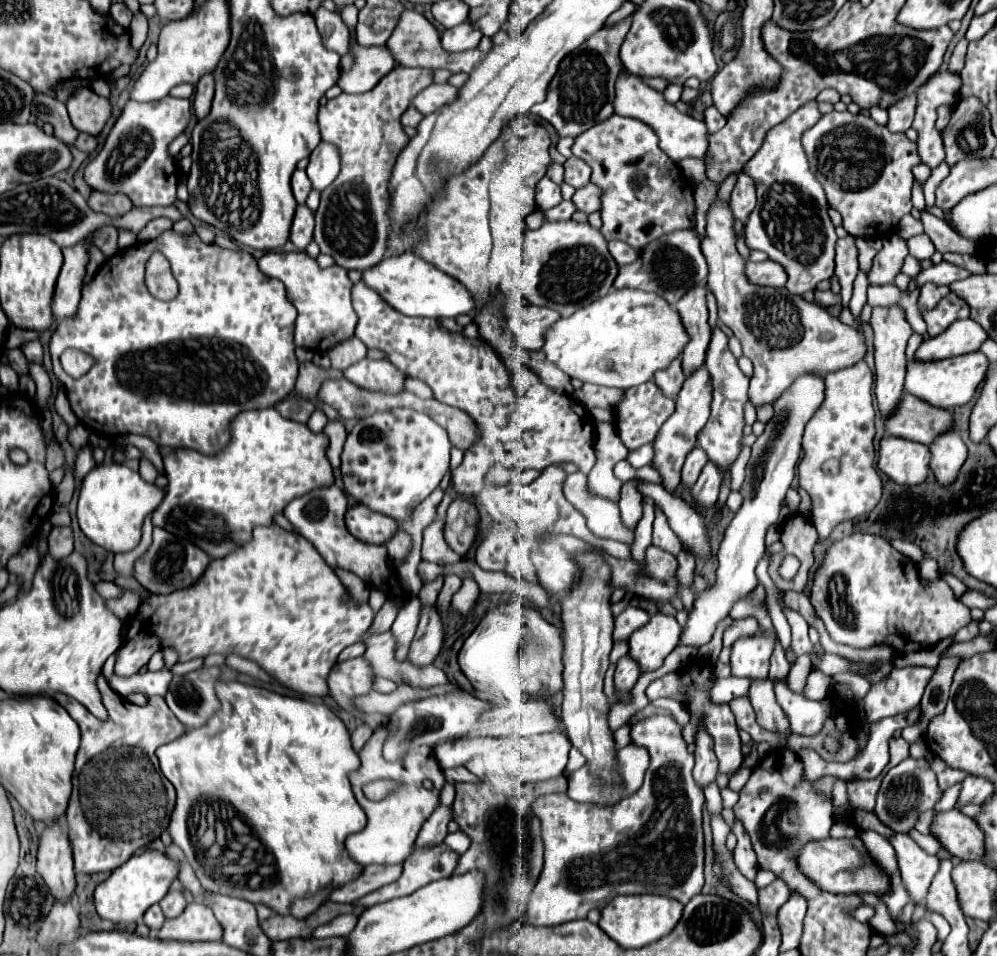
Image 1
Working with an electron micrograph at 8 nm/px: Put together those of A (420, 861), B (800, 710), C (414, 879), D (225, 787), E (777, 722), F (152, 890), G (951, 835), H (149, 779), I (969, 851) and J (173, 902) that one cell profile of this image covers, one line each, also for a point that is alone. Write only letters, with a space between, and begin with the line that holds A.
A C
B
D
E
F
G I
H
J

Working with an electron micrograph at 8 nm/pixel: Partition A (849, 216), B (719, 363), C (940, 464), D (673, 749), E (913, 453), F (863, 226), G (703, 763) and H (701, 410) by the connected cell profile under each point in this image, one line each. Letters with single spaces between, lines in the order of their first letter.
A F
B
C
D
E
G
H

